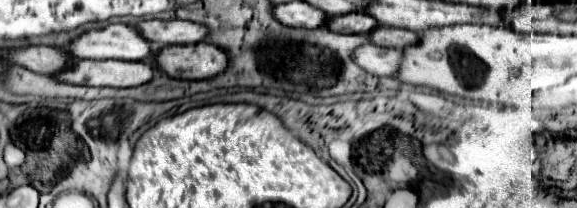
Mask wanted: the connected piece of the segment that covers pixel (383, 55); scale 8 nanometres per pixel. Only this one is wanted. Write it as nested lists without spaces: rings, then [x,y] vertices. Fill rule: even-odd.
[[[365,43],[365,45],[357,47],[353,51],[353,57],[361,69],[365,69],[367,73],[377,75],[377,77],[383,77],[383,75],[391,77],[401,61],[401,55],[397,49],[379,47],[373,43]]]

